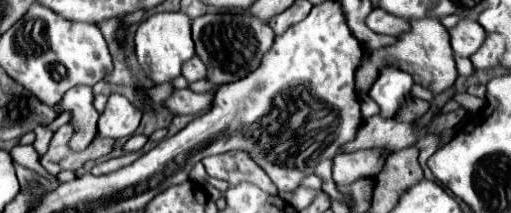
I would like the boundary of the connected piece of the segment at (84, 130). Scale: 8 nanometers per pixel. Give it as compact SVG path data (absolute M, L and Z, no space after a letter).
M79 86L67 92L61 100L61 106L65 112L73 114L73 128L75 134L71 138L73 150L83 150L97 132L97 110L93 108L93 90L89 86Z

